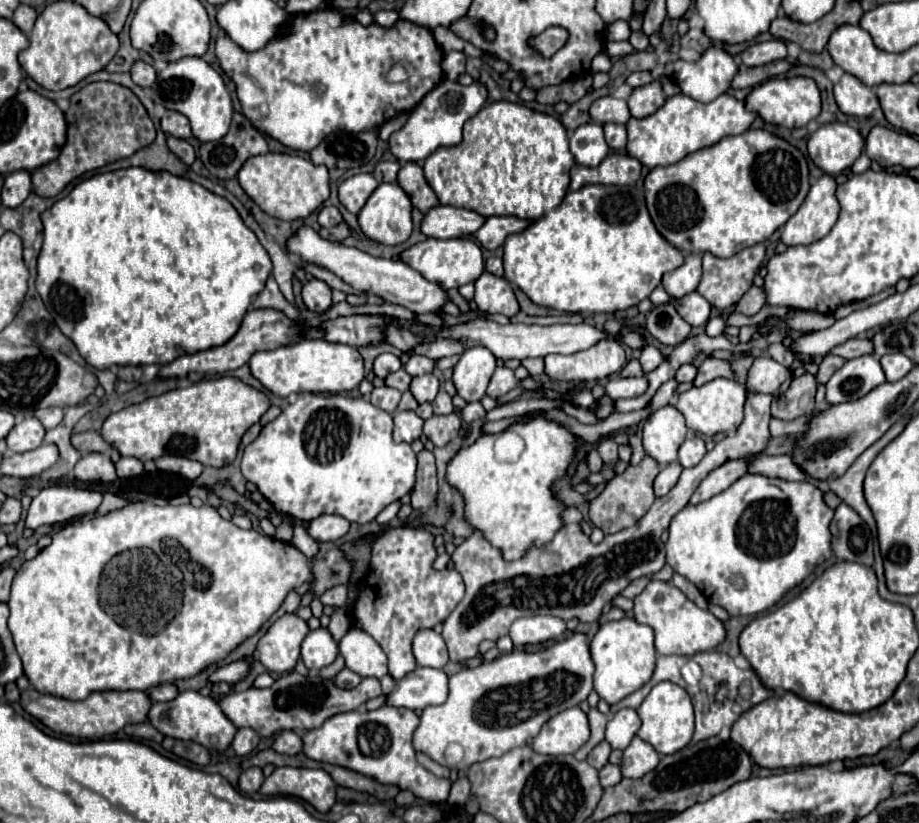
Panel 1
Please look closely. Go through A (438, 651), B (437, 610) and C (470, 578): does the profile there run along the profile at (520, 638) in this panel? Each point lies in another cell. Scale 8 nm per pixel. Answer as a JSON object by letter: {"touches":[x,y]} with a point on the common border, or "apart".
{"A":"apart","B":"apart","C":{"touches":[536,614]}}

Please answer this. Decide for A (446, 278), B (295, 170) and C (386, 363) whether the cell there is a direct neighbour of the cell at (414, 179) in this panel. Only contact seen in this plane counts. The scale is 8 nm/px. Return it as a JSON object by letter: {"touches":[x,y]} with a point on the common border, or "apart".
{"A":"apart","B":"apart","C":"apart"}

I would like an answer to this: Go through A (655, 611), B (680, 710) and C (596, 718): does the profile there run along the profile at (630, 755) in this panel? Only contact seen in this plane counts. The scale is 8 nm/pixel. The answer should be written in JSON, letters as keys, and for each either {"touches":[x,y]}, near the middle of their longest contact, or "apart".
{"A":"apart","B":{"touches":[649,743]},"C":"apart"}

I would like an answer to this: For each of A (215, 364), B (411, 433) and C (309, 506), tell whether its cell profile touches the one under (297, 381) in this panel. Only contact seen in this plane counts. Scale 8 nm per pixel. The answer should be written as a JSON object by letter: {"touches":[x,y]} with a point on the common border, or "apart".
{"A":{"touches":[274,348]},"B":"apart","C":{"touches":[319,392]}}

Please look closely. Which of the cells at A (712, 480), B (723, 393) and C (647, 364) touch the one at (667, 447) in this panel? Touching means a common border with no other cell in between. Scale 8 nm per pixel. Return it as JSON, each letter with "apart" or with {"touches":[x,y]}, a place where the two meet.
{"A":"apart","B":{"touches":[682,416]},"C":"apart"}

